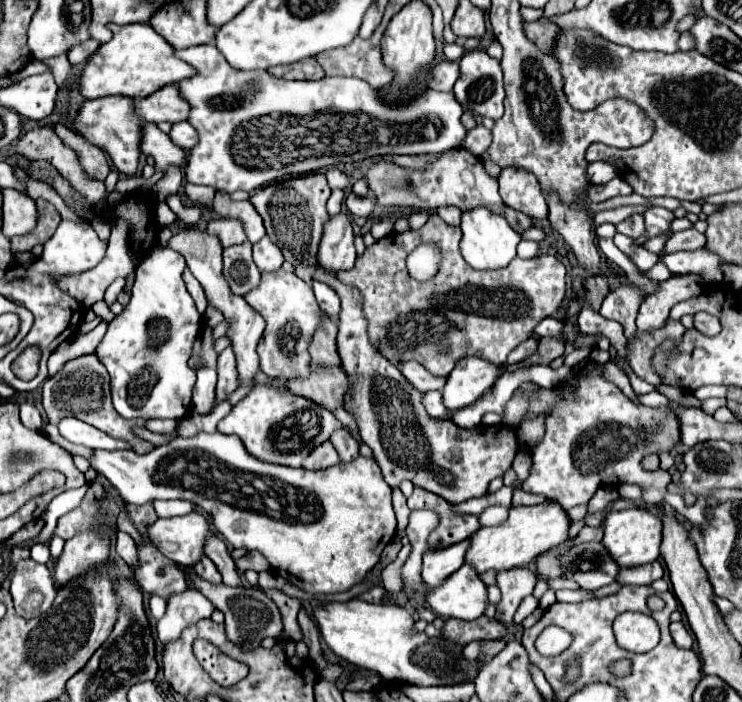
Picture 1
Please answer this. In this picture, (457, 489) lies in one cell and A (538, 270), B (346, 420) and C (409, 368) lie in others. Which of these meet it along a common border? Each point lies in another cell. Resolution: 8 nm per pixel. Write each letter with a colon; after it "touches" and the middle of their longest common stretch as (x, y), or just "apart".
A: touches (366, 320)
B: touches (353, 418)
C: touches (409, 381)

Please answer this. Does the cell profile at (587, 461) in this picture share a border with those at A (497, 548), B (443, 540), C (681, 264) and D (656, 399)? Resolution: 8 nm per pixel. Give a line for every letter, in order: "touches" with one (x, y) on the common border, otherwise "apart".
A: touches (558, 504)
B: apart
C: apart
D: touches (655, 408)

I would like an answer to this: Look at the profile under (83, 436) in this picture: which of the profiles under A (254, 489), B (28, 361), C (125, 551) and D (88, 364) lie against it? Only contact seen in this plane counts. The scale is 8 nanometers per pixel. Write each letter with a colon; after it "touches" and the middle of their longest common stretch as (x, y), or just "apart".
A: touches (112, 449)
B: apart
C: apart
D: touches (97, 429)

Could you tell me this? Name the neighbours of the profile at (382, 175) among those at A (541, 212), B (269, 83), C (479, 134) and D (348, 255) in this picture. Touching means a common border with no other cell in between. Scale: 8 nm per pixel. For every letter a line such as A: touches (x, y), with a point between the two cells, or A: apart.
A: touches (509, 205)
B: touches (449, 149)
C: touches (469, 151)
D: apart

